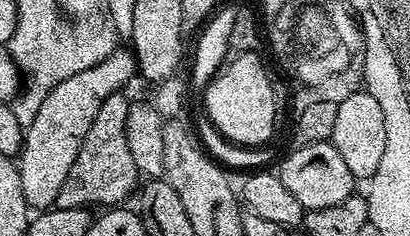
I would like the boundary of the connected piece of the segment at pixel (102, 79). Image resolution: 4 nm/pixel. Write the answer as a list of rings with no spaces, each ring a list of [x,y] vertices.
[[[118,48],[110,52],[106,60],[94,64],[94,68],[86,68],[86,72],[78,72],[70,76],[70,80],[59,82],[46,100],[42,100],[34,124],[25,129],[24,145],[18,155],[22,196],[33,211],[43,212],[55,207],[58,192],[70,173],[70,164],[78,157],[78,148],[82,148],[82,140],[86,140],[86,132],[90,132],[90,124],[94,124],[102,104],[106,104],[110,96],[121,93],[124,85],[137,74],[136,55],[131,49]]]

